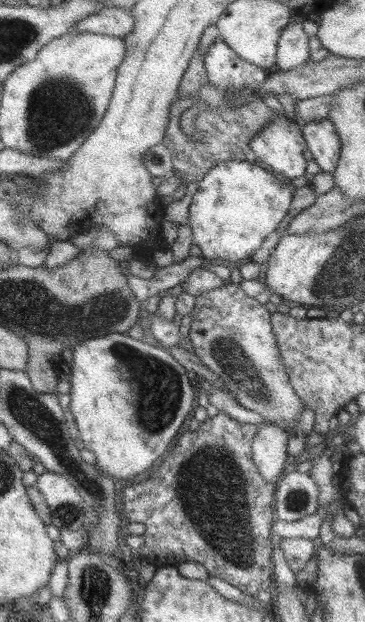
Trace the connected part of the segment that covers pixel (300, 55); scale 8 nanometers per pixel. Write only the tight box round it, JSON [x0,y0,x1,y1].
[273,21,308,72]

